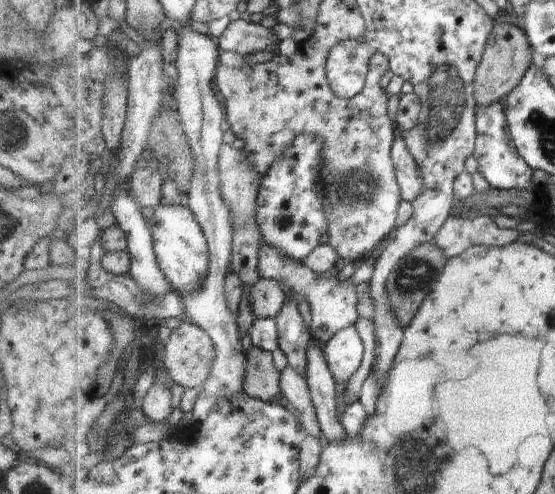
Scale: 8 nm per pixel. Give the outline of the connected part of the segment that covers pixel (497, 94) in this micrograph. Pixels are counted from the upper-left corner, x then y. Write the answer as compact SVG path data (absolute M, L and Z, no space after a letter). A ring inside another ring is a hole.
M497 23L490 43L486 48L483 62L476 74L476 101L479 106L489 108L495 103L508 99L519 88L535 60L535 51L526 31L514 23Z

